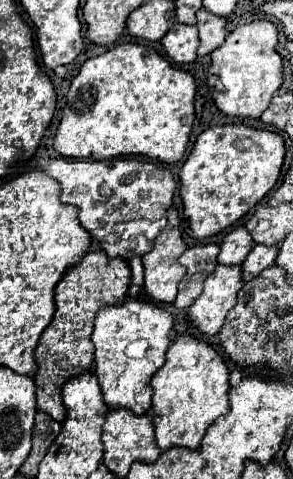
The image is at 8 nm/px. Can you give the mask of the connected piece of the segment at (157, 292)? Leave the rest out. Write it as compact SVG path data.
M170 208L166 228L156 236L152 252L142 256L144 270L146 270L144 292L154 302L172 304L176 298L178 282L184 278L186 272L184 266L178 264L178 258L186 250L178 224L180 224L178 210Z

